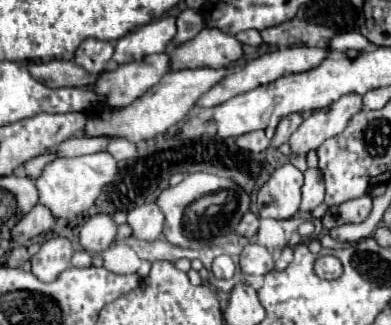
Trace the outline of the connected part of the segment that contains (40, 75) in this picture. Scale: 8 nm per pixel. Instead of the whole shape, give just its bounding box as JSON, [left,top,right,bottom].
[28,61,100,87]

